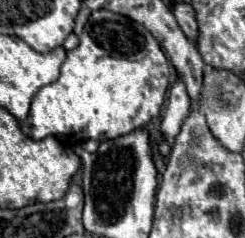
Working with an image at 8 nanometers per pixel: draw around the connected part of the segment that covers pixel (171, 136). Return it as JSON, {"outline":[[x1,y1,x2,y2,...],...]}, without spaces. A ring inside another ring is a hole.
{"outline":[[177,77,169,89,169,105,161,123,161,135,163,135,163,141,159,145,161,155,169,155,173,141,181,131,181,123,185,121,187,115,189,115,189,95,185,83]]}

